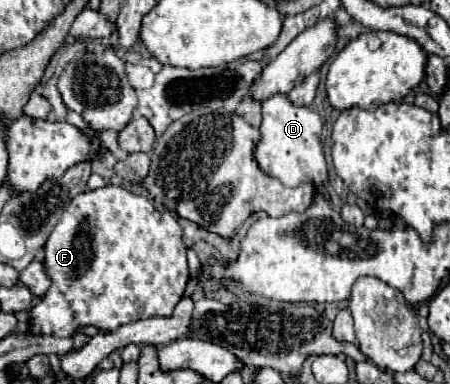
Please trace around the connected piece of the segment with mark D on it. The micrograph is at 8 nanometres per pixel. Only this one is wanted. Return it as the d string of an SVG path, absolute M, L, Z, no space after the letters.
M276 94L262 102L262 124L260 140L254 150L258 166L268 174L278 178L284 186L296 188L304 182L310 182L314 188L320 188L328 180L328 166L320 144L322 118L310 106L294 106L286 96Z

